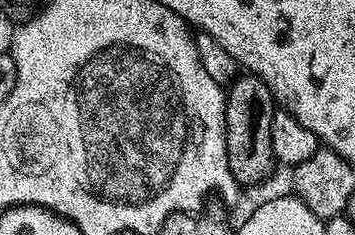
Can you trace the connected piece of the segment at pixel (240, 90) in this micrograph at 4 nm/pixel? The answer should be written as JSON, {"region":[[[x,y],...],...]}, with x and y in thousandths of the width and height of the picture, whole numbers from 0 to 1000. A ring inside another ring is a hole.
{"region":[[[687,306],[639,353],[631,404],[637,647],[654,745],[673,779],[732,774],[772,711],[763,532],[780,464],[783,438],[761,374],[721,315]]]}

